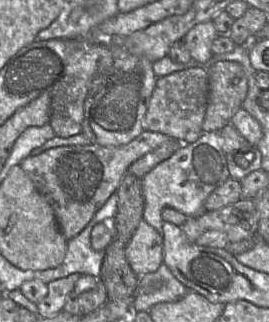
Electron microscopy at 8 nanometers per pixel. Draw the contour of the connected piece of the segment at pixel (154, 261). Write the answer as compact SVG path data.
M143 219L127 243L125 255L140 281L163 263L162 234Z

